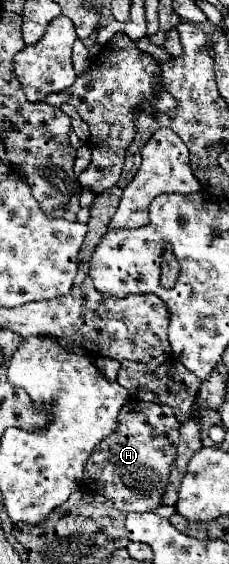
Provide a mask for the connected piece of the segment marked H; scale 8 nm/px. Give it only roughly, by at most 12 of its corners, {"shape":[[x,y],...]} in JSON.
{"shape":[[128,401],[84,483],[156,511],[176,457],[168,405]]}

